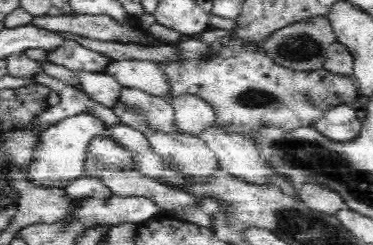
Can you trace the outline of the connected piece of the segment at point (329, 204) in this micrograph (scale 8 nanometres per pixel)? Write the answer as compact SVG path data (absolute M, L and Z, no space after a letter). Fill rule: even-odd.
M304 181L298 190L298 197L308 205L308 208L325 213L337 213L346 207L344 198L323 183Z

